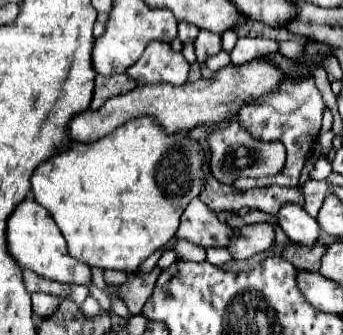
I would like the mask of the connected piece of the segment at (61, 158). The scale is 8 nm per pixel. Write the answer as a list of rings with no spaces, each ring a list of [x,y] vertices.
[[[136,117],[136,121],[126,121],[126,125],[120,125],[100,141],[74,141],[70,149],[56,153],[32,173],[32,193],[60,227],[72,257],[100,269],[138,269],[150,253],[176,235],[186,205],[202,193],[204,167],[210,163],[204,151],[188,131],[168,135],[154,117]]]

